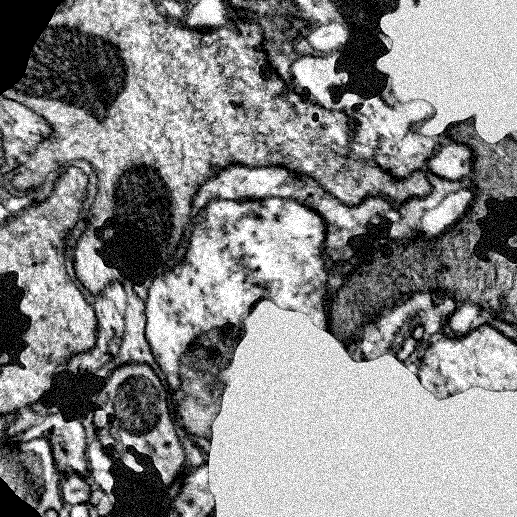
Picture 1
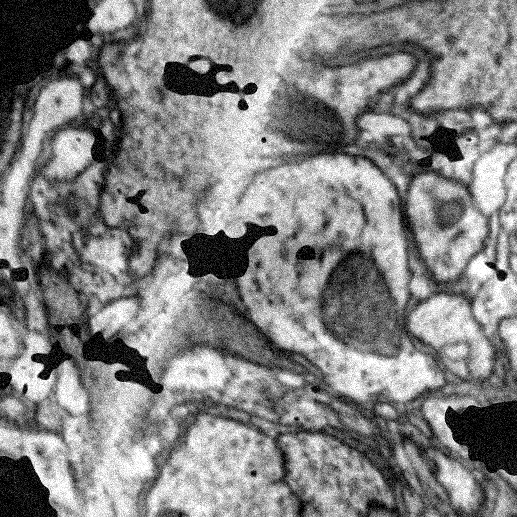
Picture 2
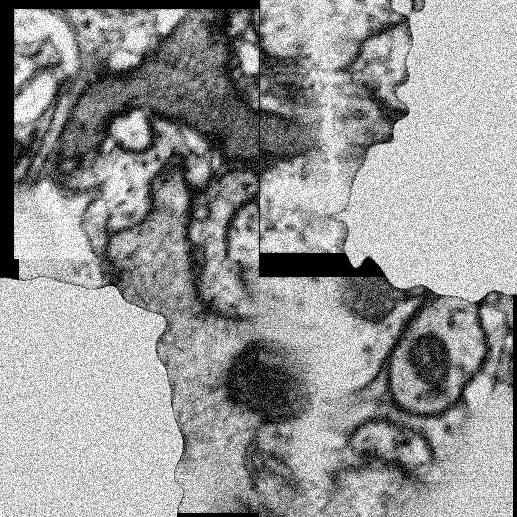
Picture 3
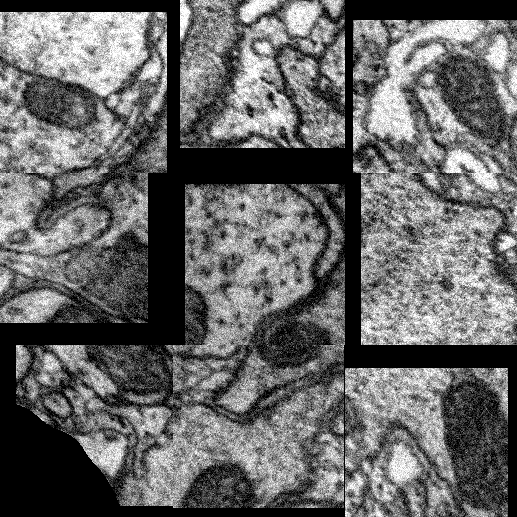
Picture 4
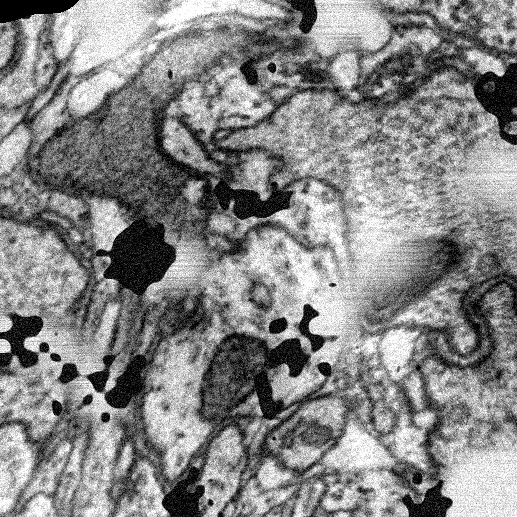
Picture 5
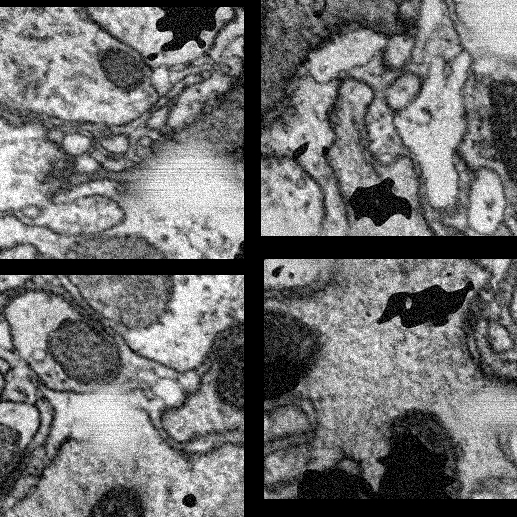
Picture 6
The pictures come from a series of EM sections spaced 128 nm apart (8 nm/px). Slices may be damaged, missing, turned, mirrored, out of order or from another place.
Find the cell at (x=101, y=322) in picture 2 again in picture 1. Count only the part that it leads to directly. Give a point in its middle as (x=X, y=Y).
(x=453, y=163)

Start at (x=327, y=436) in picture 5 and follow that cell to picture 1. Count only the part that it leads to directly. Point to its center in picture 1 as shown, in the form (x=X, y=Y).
(x=131, y=416)

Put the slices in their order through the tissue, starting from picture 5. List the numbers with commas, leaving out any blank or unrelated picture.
5, 2, 3, 1, 6, 4

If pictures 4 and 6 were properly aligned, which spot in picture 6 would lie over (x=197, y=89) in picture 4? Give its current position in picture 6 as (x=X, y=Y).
(x=220, y=118)

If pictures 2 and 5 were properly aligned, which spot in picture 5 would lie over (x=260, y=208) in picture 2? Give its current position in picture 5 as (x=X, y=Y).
(x=286, y=246)

